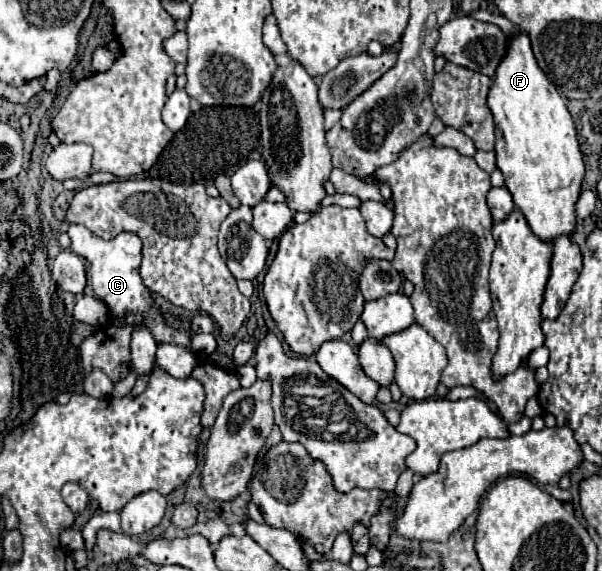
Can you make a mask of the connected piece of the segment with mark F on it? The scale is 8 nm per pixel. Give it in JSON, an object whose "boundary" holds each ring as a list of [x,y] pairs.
{"boundary":[[[525,31],[509,35],[509,47],[493,77],[487,105],[495,121],[497,169],[505,177],[505,187],[513,195],[515,207],[525,215],[539,239],[569,235],[577,225],[575,201],[581,193],[585,163],[571,113],[537,65]]]}

